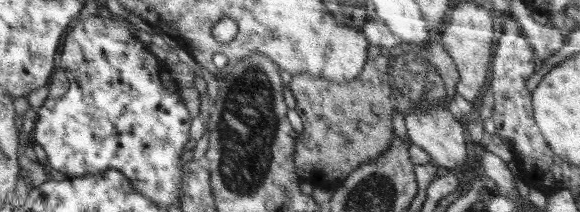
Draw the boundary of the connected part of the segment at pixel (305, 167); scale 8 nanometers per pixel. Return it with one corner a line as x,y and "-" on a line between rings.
370,45
369,60
361,74
346,84
336,84
326,78
312,76
310,74
293,75
287,85
296,99
296,112
300,115
304,129
298,133
297,151
294,160
297,161
297,172
303,182
312,182
323,189
325,194
335,191
354,170
362,166
362,163
376,159
382,155
392,140
392,110
394,110
394,98
392,98
392,86
389,84
389,50

